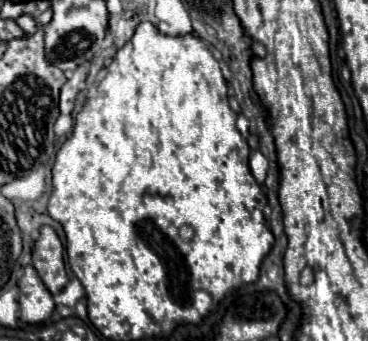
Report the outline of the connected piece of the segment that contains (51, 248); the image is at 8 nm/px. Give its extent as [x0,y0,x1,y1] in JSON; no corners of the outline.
[34,227,68,295]

